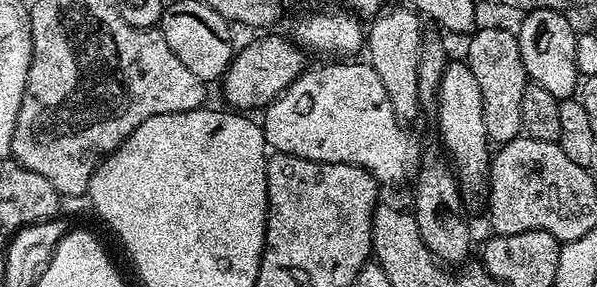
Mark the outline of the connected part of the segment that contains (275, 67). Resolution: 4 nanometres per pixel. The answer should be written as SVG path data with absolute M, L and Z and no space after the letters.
M259 35L256 41L248 43L244 49L240 48L235 56L231 59L231 65L227 72L221 78L221 86L223 85L223 97L228 101L230 108L235 111L251 111L247 109L266 110L267 106L280 97L286 89L298 79L300 73L304 72L303 65L304 50L296 45L294 40L283 37L267 37L271 35Z

